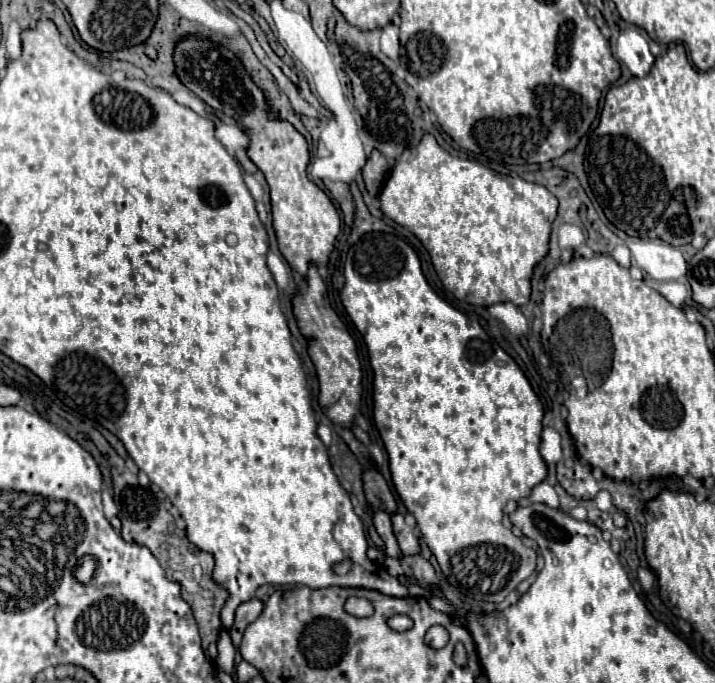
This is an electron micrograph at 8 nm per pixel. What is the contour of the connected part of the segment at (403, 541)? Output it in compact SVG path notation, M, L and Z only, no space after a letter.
M392 514L392 524L394 524L394 534L398 538L402 554L406 556L420 554L420 544L418 544L418 538L414 536L414 528L410 528L400 514Z

